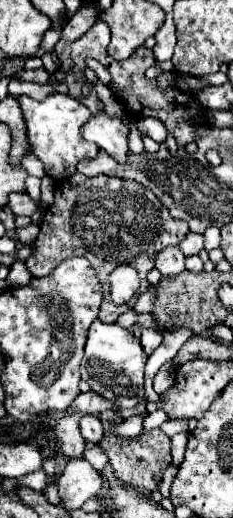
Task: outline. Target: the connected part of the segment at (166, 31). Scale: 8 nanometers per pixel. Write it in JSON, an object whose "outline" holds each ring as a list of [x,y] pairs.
{"outline":[[[173,18],[167,20],[167,22],[161,26],[161,30],[155,34],[155,38],[157,38],[157,46],[153,48],[155,58],[157,58],[159,62],[163,62],[163,60],[171,60],[171,56],[173,56],[173,48],[175,48],[175,42],[177,42],[177,38],[175,38],[175,24],[173,24]]]}

